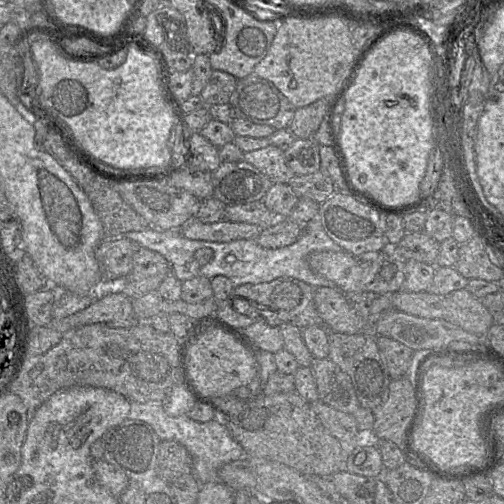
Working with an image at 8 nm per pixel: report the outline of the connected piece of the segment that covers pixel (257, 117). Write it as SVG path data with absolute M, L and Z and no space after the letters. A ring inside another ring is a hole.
M255 74L238 79L229 103L235 108L236 118L267 125L274 130L287 129L297 109L273 83Z

